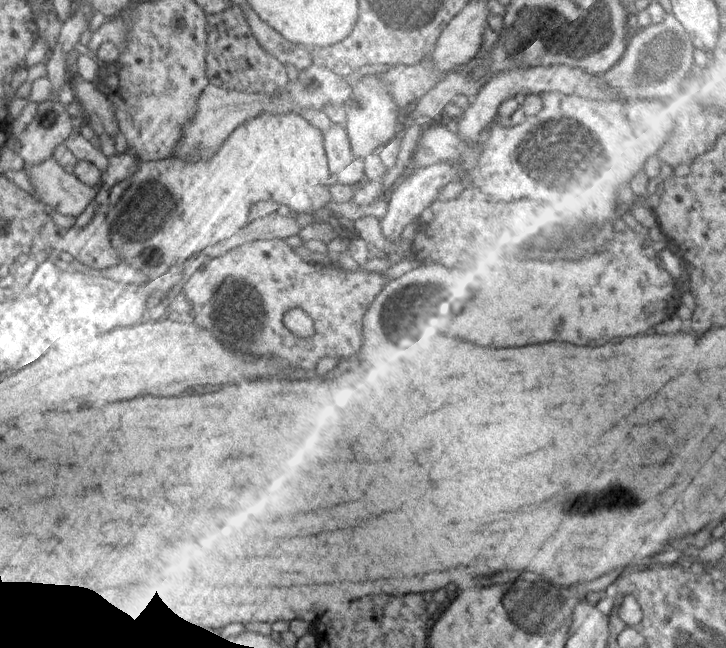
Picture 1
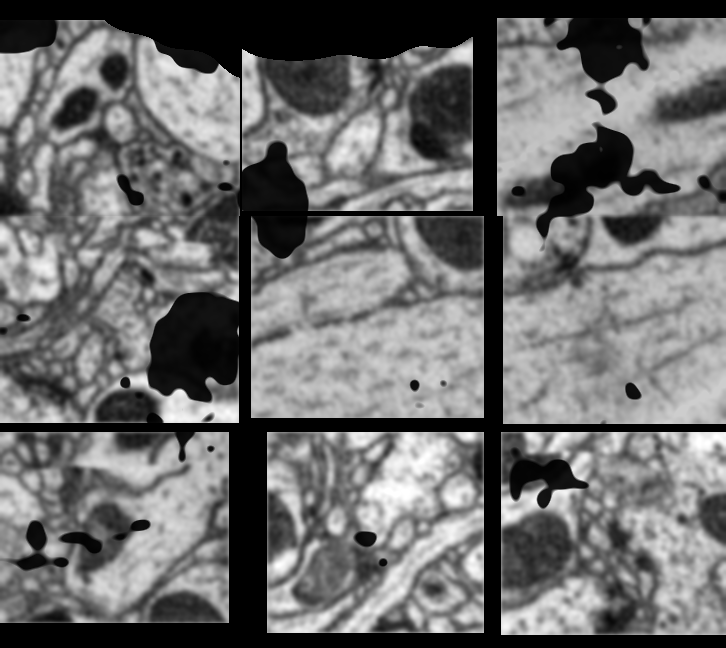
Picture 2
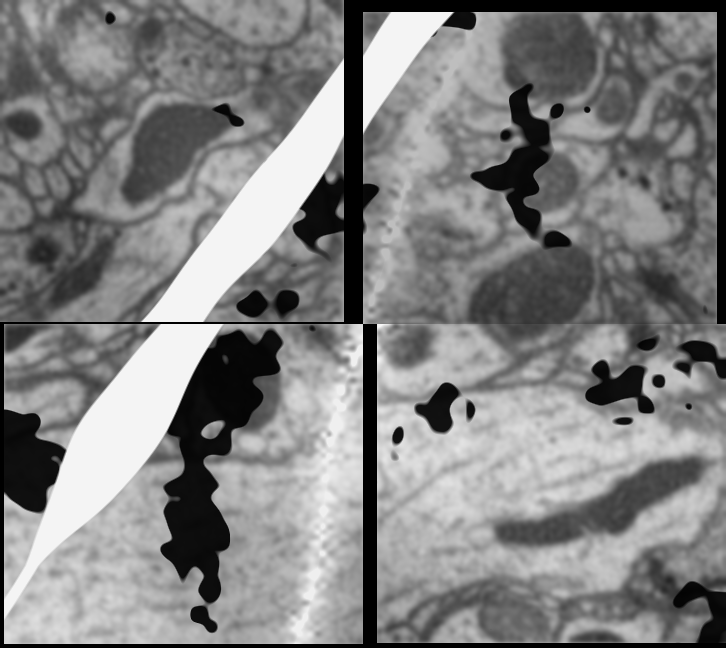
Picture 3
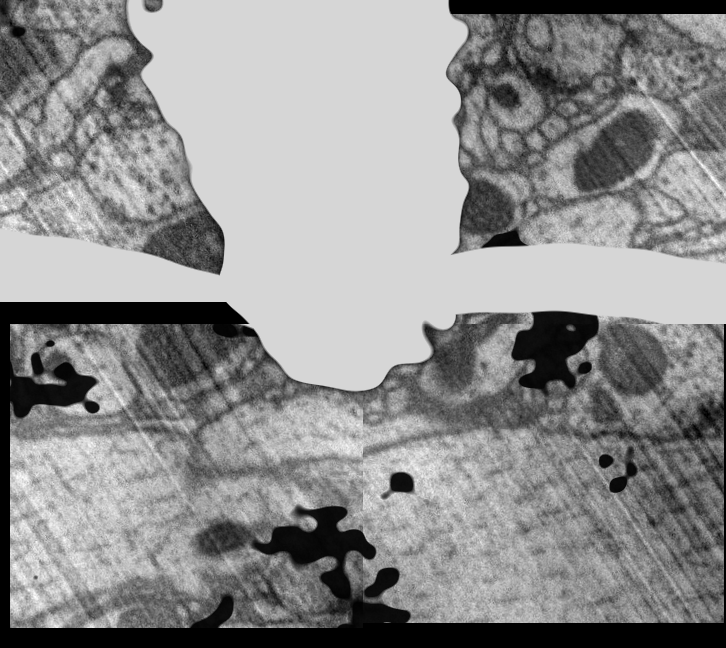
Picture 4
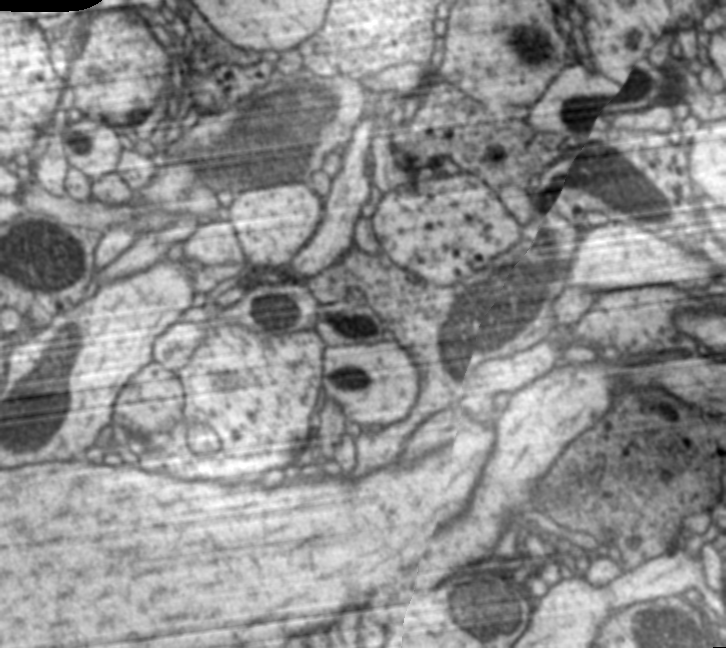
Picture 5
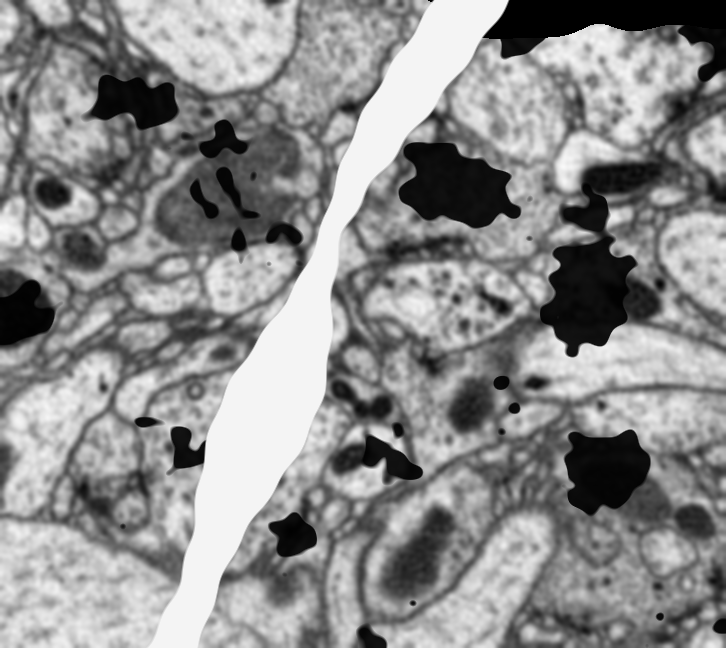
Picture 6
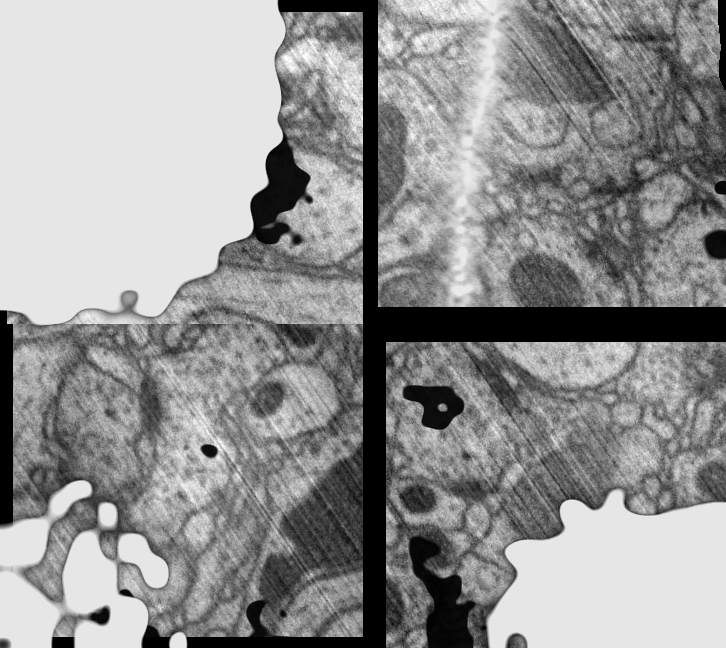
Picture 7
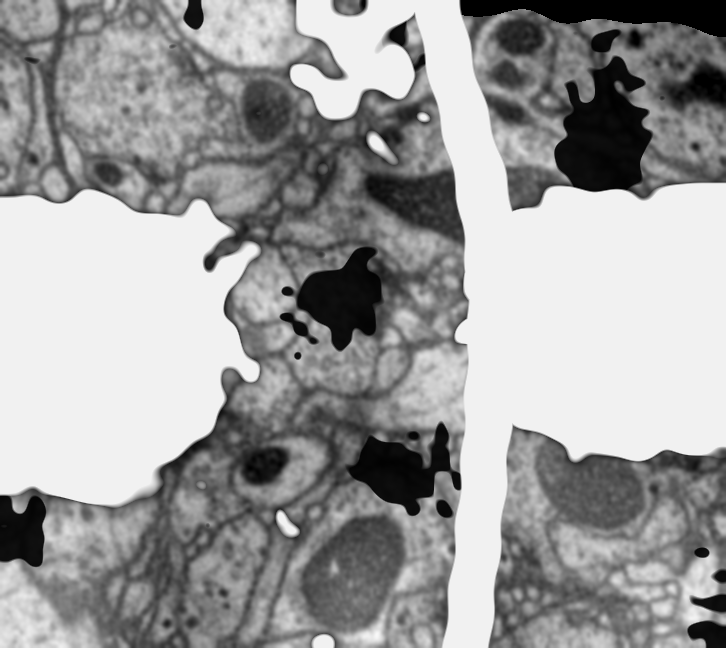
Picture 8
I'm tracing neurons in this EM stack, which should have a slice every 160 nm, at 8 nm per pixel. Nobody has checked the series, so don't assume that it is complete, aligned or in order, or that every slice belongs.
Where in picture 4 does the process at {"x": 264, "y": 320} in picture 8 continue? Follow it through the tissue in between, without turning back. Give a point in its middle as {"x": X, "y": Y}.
{"x": 710, "y": 181}

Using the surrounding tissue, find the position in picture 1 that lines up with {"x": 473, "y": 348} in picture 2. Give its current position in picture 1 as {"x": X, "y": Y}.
{"x": 243, "y": 445}

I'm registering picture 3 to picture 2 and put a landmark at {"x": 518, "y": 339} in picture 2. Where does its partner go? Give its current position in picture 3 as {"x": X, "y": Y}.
{"x": 292, "y": 497}

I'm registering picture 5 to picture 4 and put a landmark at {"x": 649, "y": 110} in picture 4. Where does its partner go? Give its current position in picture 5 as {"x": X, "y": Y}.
{"x": 212, "y": 132}

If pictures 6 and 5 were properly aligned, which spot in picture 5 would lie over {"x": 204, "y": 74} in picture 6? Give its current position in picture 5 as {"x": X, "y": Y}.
{"x": 244, "y": 25}

